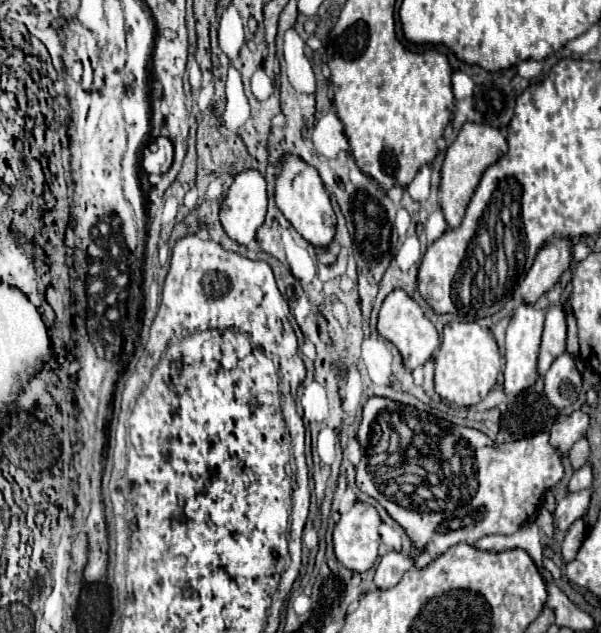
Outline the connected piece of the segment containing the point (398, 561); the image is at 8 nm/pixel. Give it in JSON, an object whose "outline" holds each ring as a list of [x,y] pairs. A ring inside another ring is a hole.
{"outline":[[[388,551],[388,553],[380,559],[380,563],[378,563],[378,567],[376,567],[376,575],[374,575],[376,587],[386,589],[386,587],[396,585],[396,583],[402,579],[402,575],[404,575],[412,565],[414,565],[414,559],[412,559],[408,553],[404,553],[404,551]]]}

